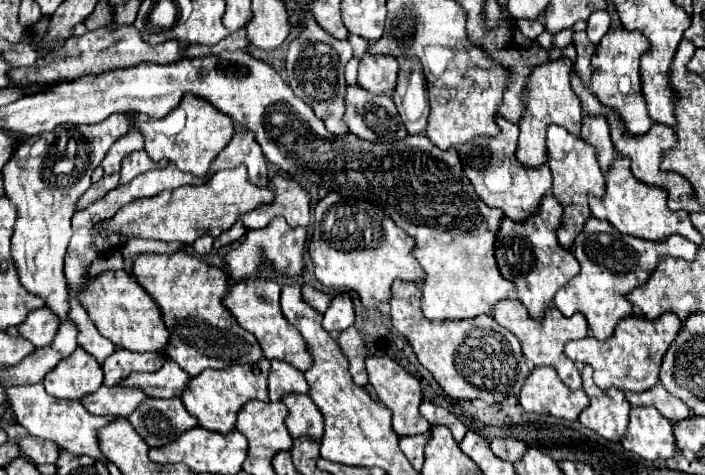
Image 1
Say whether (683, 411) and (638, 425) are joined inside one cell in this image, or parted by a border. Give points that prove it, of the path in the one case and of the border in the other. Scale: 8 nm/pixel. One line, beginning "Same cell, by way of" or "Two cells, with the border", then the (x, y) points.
Two cells, with the border (631, 406), (654, 406), (673, 424)

